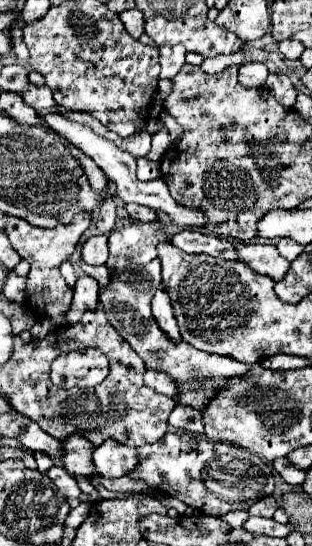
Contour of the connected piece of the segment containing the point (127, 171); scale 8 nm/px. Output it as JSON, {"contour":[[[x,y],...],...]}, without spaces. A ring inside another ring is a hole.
{"contour":[[[39,112],[39,116],[41,116],[53,130],[61,132],[71,144],[75,144],[79,150],[83,150],[87,156],[91,156],[91,158],[97,162],[99,168],[105,170],[109,182],[113,182],[115,188],[117,188],[117,196],[119,196],[125,204],[137,202],[137,204],[143,204],[143,206],[147,206],[147,208],[161,210],[161,212],[165,212],[165,214],[171,218],[171,222],[173,222],[175,226],[185,226],[185,228],[191,226],[191,228],[195,228],[197,232],[205,232],[203,224],[207,224],[207,216],[203,216],[203,212],[195,212],[195,208],[179,208],[179,204],[175,204],[173,196],[169,194],[169,188],[167,188],[167,184],[163,182],[163,178],[155,178],[155,180],[149,180],[149,182],[141,182],[141,180],[135,176],[135,158],[133,158],[129,152],[119,150],[119,148],[117,148],[113,142],[109,142],[107,138],[97,136],[97,134],[91,132],[87,126],[81,126],[81,124],[77,124],[77,122],[71,122],[71,120],[67,120],[65,116],[59,116],[59,114],[55,114],[55,112]]]}

